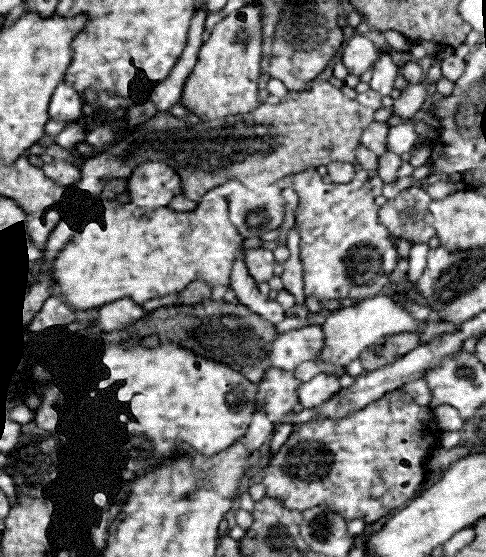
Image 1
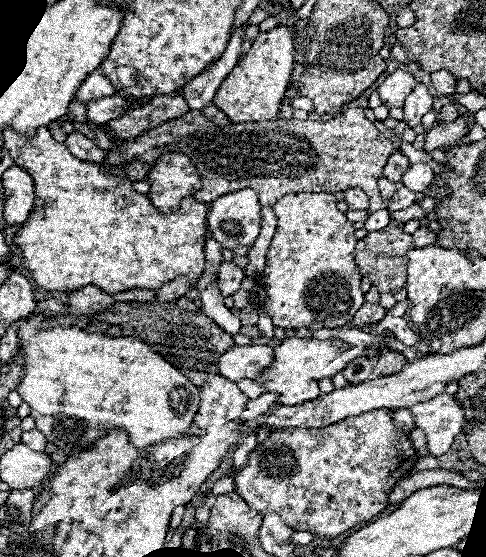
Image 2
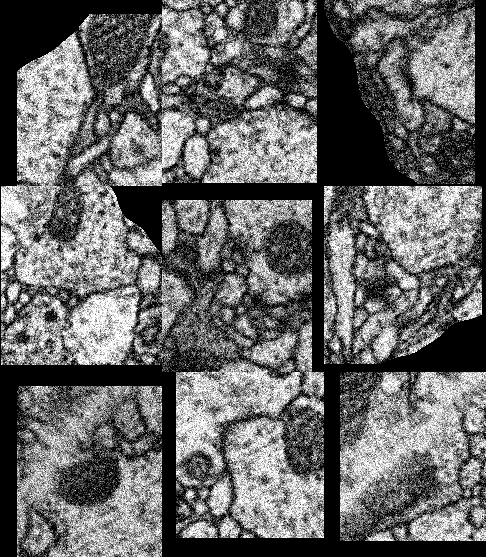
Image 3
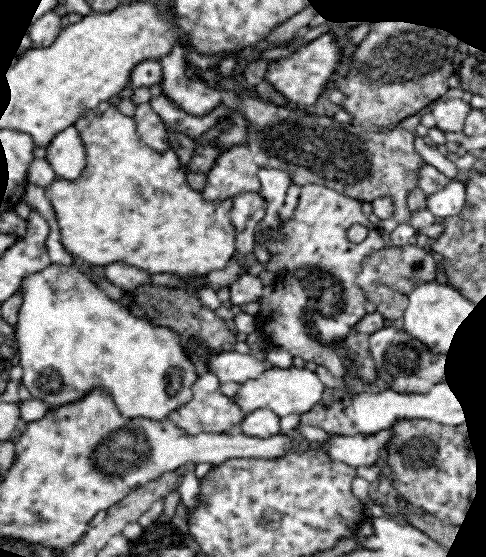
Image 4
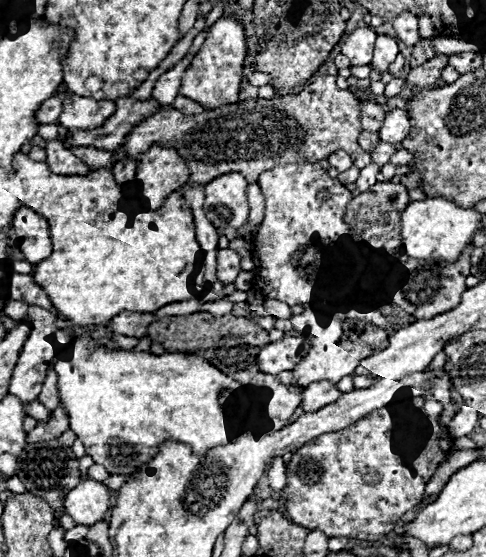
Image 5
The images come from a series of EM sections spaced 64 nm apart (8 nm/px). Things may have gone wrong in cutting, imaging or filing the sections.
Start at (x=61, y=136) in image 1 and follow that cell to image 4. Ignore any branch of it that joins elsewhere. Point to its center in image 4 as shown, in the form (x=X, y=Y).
(x=190, y=94)

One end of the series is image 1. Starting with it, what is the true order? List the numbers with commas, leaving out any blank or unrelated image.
1, 2, 5, 4, 3

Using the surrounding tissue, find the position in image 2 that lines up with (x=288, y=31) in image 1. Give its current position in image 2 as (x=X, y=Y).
(x=331, y=51)

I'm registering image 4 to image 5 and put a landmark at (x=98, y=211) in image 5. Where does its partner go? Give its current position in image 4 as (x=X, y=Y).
(x=157, y=184)

